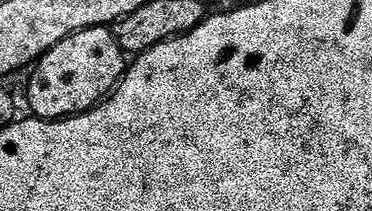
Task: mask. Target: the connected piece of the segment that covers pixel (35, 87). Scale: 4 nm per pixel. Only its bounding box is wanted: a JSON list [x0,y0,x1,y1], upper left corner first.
[29,25,127,121]

